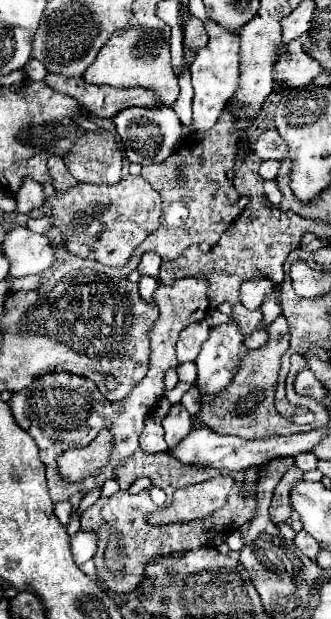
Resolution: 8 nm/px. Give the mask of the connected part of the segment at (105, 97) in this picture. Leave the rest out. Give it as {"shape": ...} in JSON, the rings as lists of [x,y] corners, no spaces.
{"shape":[[[47,75],[45,77],[47,85],[63,95],[73,97],[79,107],[89,115],[95,117],[115,117],[115,113],[127,109],[127,107],[157,107],[159,103],[155,101],[155,95],[149,93],[149,89],[143,87],[133,87],[133,89],[115,89],[107,85],[89,85],[81,77],[77,79],[67,79],[63,75]]]}

